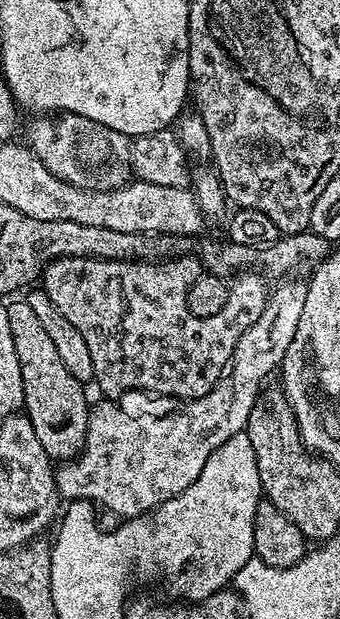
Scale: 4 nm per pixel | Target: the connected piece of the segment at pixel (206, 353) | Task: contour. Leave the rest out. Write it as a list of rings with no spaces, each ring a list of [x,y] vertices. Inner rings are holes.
[[[183,255],[153,261],[57,257],[42,270],[41,292],[46,293],[48,299],[52,299],[52,307],[56,307],[56,311],[60,311],[60,315],[64,315],[64,319],[68,319],[68,323],[84,335],[84,343],[88,343],[88,351],[92,355],[93,384],[98,385],[103,398],[117,399],[123,393],[135,391],[183,399],[203,397],[221,379],[240,335],[244,335],[244,331],[260,319],[266,306],[268,281],[257,271],[243,271],[229,282],[228,299],[215,315],[192,315],[188,311],[187,293],[204,267],[197,256]]]

